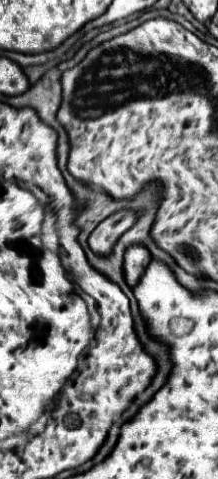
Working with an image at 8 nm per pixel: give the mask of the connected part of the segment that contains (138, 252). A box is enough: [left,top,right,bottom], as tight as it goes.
[123,247,151,287]

